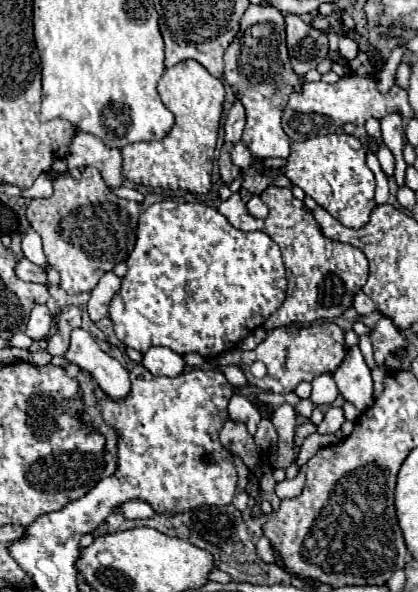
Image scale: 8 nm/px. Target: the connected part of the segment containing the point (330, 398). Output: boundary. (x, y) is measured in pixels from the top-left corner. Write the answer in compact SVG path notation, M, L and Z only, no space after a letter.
M320 374L312 380L312 394L310 400L312 404L332 404L338 396L338 386L330 374Z

